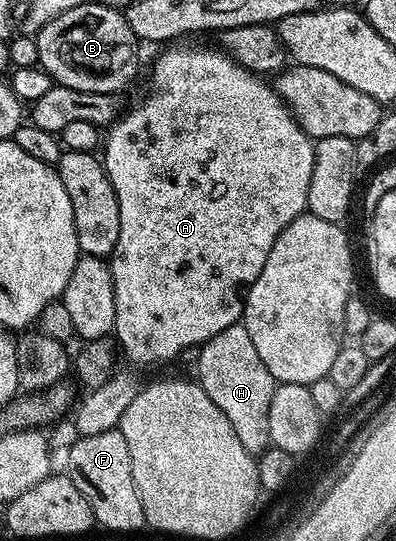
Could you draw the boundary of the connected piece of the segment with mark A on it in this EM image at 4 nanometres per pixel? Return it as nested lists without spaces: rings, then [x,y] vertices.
[[[171,44],[164,49],[167,51],[156,60],[151,70],[151,86],[155,91],[148,98],[141,99],[128,114],[126,111],[111,123],[101,146],[103,170],[113,184],[121,216],[121,232],[109,255],[115,293],[113,338],[122,357],[124,354],[139,366],[155,366],[158,362],[171,362],[175,357],[178,359],[186,349],[202,347],[203,343],[217,336],[217,332],[225,332],[225,328],[236,325],[242,319],[245,291],[253,285],[257,276],[261,276],[261,268],[265,268],[265,260],[269,260],[269,252],[277,236],[307,210],[309,176],[313,174],[315,159],[315,142],[296,124],[291,110],[275,91],[274,85],[266,86],[260,75],[246,70],[222,48],[214,50],[211,46],[179,45],[183,44]]]

